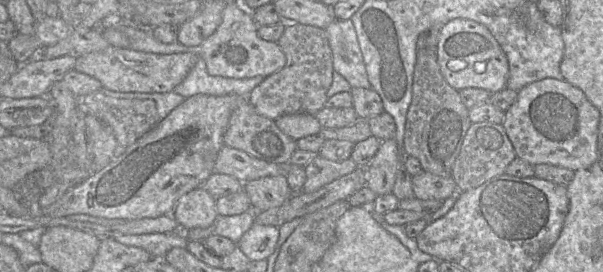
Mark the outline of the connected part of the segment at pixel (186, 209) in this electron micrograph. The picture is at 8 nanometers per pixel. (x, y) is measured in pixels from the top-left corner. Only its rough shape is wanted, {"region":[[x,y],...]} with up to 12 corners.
{"region":[[202,186],[171,213],[179,230],[212,227],[219,216]]}

